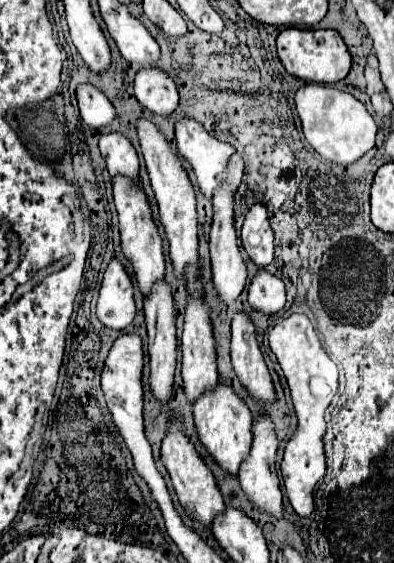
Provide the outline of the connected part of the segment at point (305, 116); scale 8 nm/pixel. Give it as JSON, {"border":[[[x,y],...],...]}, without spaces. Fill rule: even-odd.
{"border":[[[307,83],[295,93],[295,105],[303,123],[303,135],[321,157],[347,165],[361,159],[369,149],[375,147],[377,123],[365,109],[365,105],[351,93]]]}

